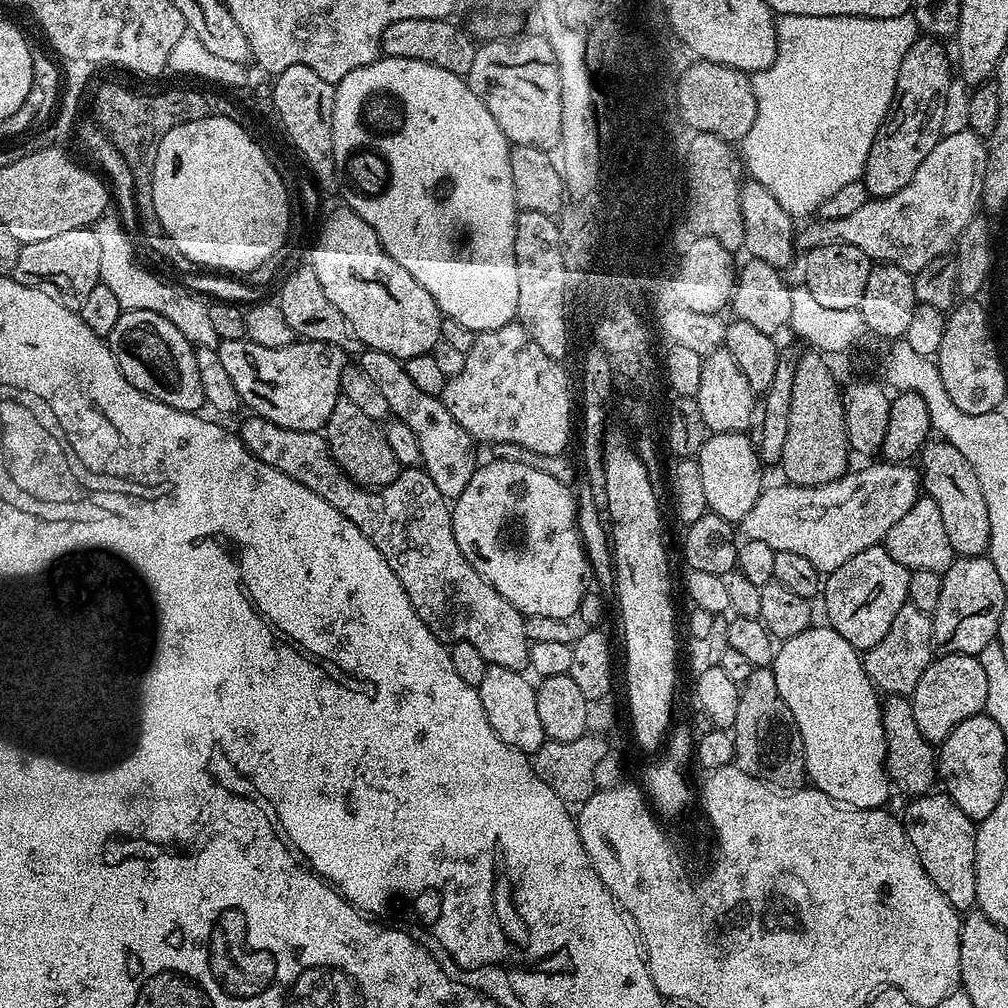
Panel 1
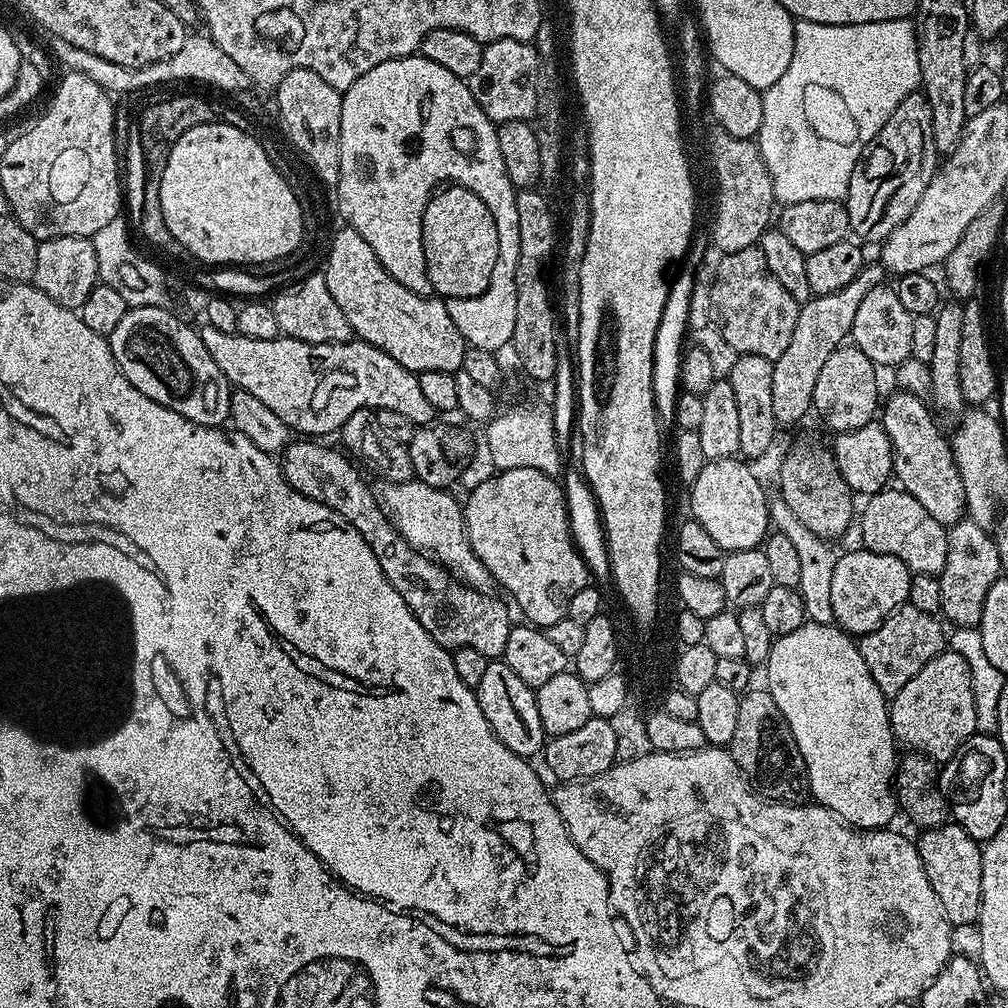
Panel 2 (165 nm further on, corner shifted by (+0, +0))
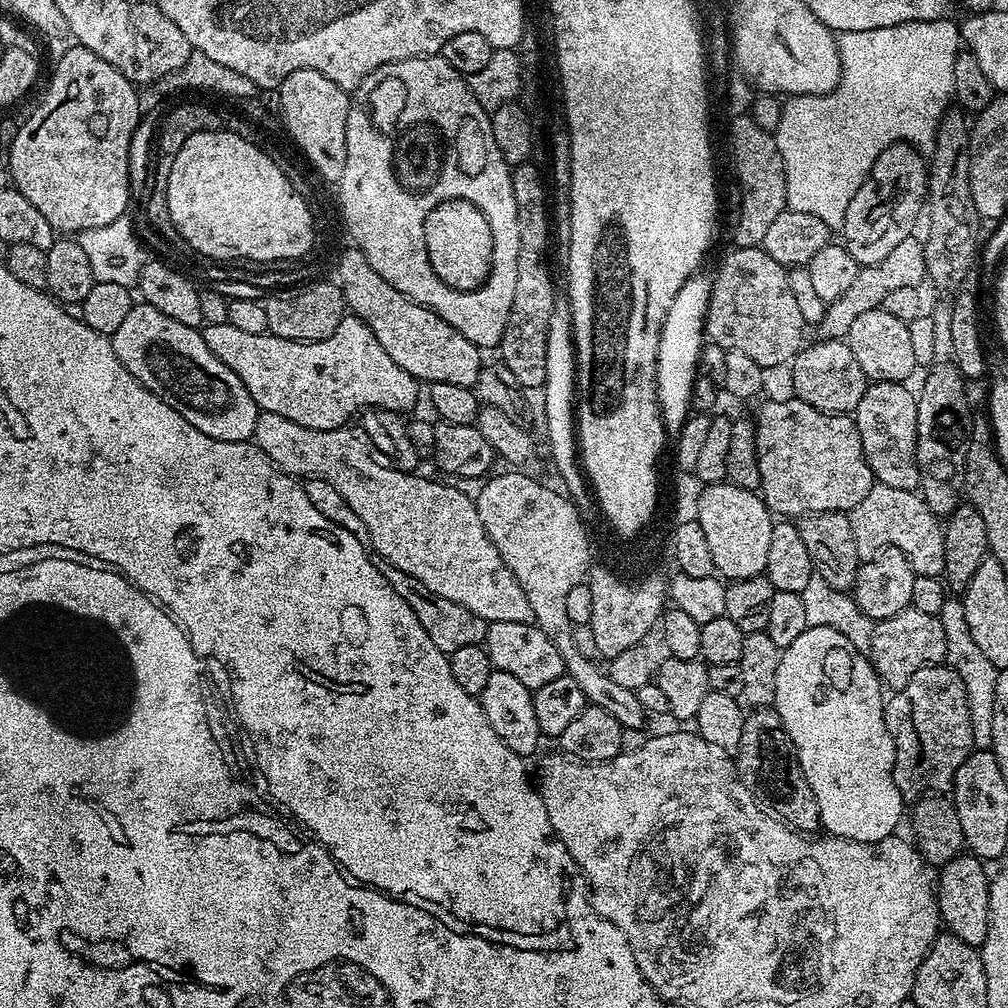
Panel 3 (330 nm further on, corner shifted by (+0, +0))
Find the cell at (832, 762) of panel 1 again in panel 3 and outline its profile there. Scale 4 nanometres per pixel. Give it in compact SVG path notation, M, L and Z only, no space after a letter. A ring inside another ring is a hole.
M826 626L807 628L802 634L798 634L798 638L794 638L794 642L790 642L788 648L781 651L778 674L776 675L776 702L774 707L776 713L782 718L782 726L790 738L798 762L802 766L802 774L806 778L806 782L810 782L810 790L814 790L814 798L818 802L818 810L820 811L820 828L827 835L837 836L843 840L873 844L882 838L893 835L899 829L896 827L899 826L900 819L903 816L905 819L906 810L904 814L904 807L906 807L906 801L892 777L896 751L894 750L894 738L890 738L890 730L886 726L885 703L886 692L881 685L880 677L872 668L871 659L867 655L859 653L838 630L828 629Z

